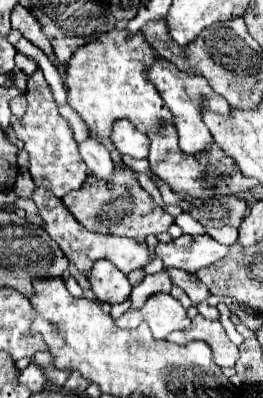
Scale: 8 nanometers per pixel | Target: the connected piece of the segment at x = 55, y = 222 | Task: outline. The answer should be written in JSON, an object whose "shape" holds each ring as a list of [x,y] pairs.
{"shape":[[[36,187],[34,193],[32,193],[32,201],[38,207],[38,213],[40,213],[44,231],[58,243],[58,247],[68,257],[68,261],[84,277],[88,275],[88,271],[92,269],[92,265],[96,261],[100,261],[100,259],[112,261],[122,273],[130,273],[134,269],[142,269],[148,263],[150,249],[148,249],[146,243],[138,243],[138,241],[128,239],[128,237],[112,237],[112,235],[100,235],[100,233],[88,231],[86,227],[82,227],[80,223],[76,223],[76,219],[68,213],[68,209],[62,205],[62,201],[56,195],[52,195],[52,191],[48,191],[46,187]]]}

